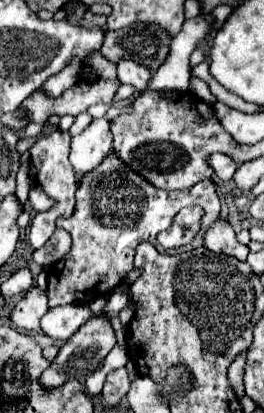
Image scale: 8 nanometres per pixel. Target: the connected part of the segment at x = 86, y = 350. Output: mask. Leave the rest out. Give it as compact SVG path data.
M100 316L100 318L92 318L88 320L84 326L80 326L80 330L62 346L62 350L58 352L54 364L48 366L48 370L42 374L40 382L44 388L56 388L56 386L62 386L64 382L68 382L70 378L76 378L80 380L82 376L86 378L90 372L94 372L102 360L106 358L106 354L116 346L116 334L114 334L114 328L110 324L108 318Z

